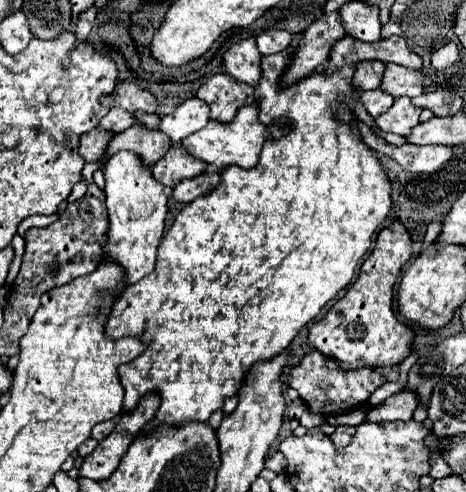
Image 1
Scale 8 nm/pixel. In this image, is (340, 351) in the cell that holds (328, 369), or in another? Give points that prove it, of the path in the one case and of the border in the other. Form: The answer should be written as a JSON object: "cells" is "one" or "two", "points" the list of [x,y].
{"cells":"two","points":[[313,349],[320,351],[324,356],[333,358],[347,371],[363,367],[376,369]]}

